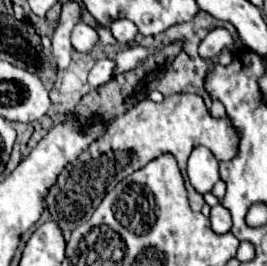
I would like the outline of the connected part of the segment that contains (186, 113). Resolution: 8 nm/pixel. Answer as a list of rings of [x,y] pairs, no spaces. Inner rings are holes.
[[[178,93],[172,97],[164,97],[162,103],[144,99],[136,107],[128,109],[124,115],[108,123],[104,135],[100,135],[100,139],[96,139],[96,143],[92,143],[88,151],[82,151],[76,161],[64,167],[64,171],[52,185],[52,191],[48,191],[46,195],[46,209],[50,211],[50,219],[62,231],[64,227],[74,229],[80,223],[86,223],[108,189],[166,151],[178,159],[180,171],[182,175],[186,175],[186,159],[198,145],[210,147],[216,157],[230,161],[238,151],[238,133],[228,117],[214,119],[198,95]]]

